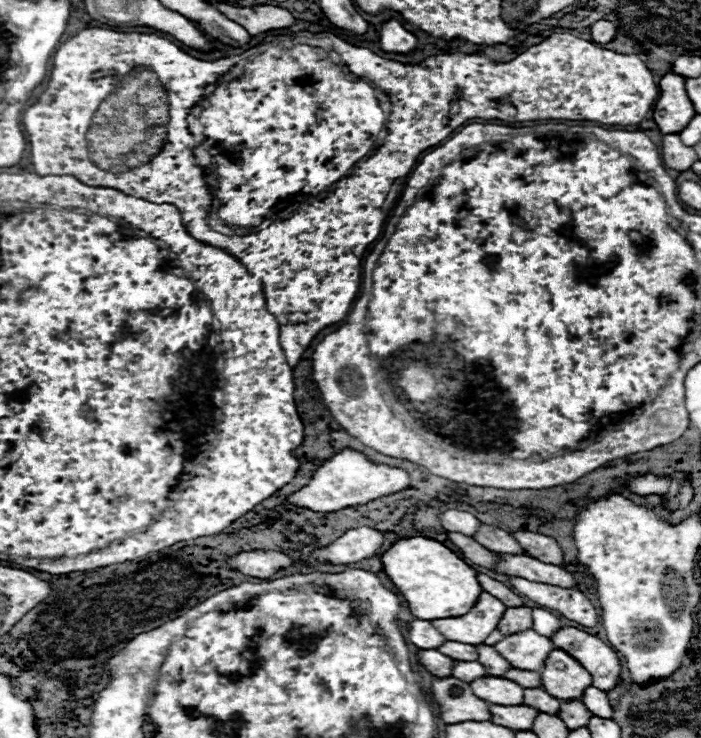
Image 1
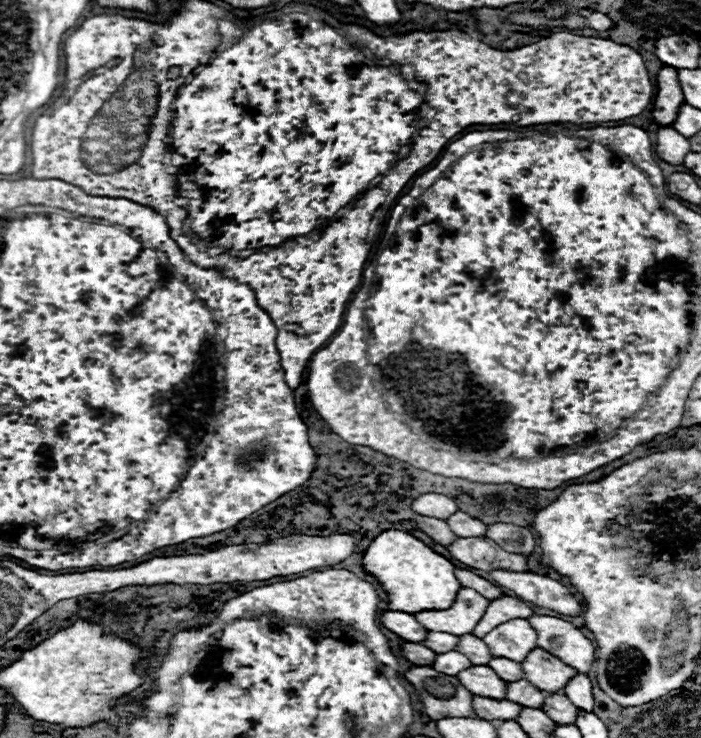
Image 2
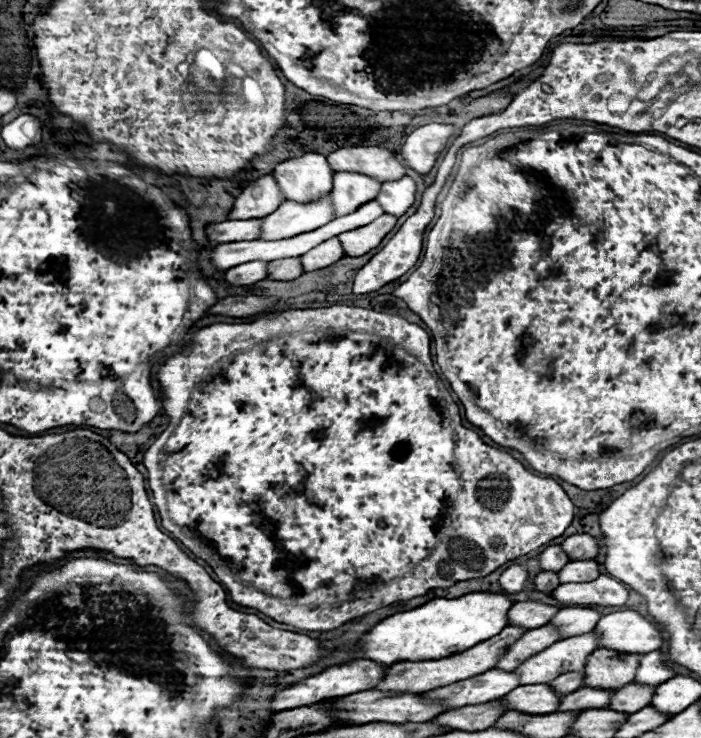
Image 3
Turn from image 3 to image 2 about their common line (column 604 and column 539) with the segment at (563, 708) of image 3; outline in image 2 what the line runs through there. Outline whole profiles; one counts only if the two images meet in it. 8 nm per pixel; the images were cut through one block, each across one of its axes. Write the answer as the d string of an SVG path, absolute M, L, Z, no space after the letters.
M518 680L506 684L506 700L528 708L540 708L544 702L544 692L532 686L528 680Z

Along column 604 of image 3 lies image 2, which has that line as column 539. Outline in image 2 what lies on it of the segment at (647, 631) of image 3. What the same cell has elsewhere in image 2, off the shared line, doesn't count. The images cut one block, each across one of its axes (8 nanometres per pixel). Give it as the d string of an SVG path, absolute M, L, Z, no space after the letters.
M536 616L528 618L530 626L538 634L538 648L548 650L556 658L562 658L574 670L588 674L594 662L594 644L570 622L554 616Z

